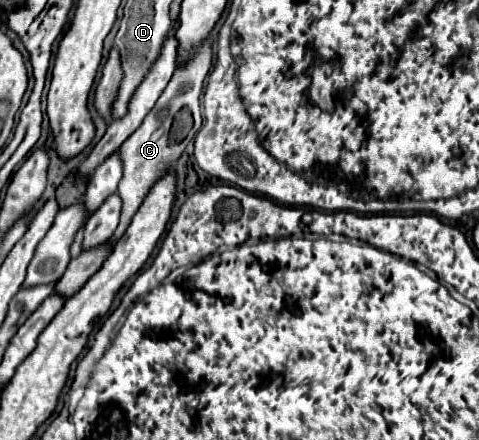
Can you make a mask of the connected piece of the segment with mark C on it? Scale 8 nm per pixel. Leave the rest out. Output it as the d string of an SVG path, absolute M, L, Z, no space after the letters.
M207 42L207 46L201 46L201 50L197 50L197 56L193 56L191 62L187 62L187 66L181 66L179 70L175 70L173 78L169 80L167 88L163 90L163 94L159 96L157 104L153 106L153 110L145 116L143 124L125 140L125 144L119 148L119 158L123 164L123 178L119 182L117 194L123 202L121 206L121 222L115 230L115 234L109 240L109 246L113 248L115 242L123 236L123 232L127 230L127 226L131 224L133 214L137 212L137 208L141 206L141 202L145 200L149 188L155 184L157 178L161 178L161 174L169 168L171 162L177 162L177 158L183 154L185 146L187 146L187 138L173 144L169 140L171 134L171 126L173 126L173 118L179 110L189 108L193 114L193 130L189 134L193 134L197 130L197 126L201 124L201 114L199 114L199 90L203 90L203 80L207 76L211 68L211 42Z

